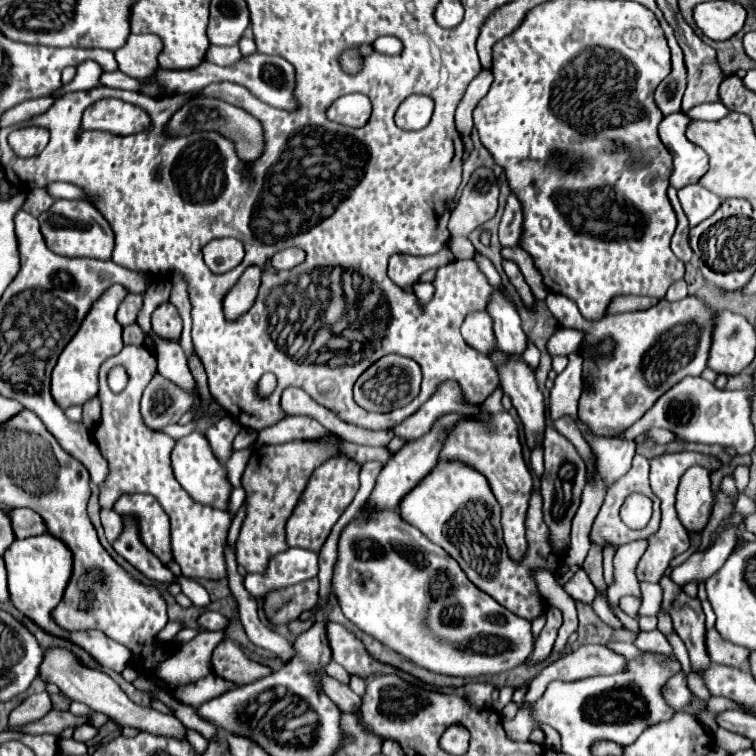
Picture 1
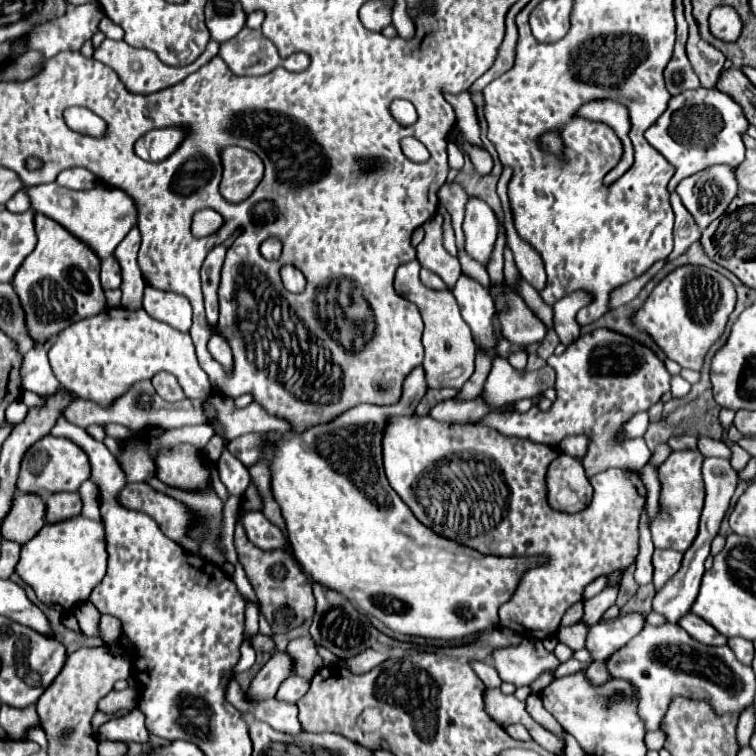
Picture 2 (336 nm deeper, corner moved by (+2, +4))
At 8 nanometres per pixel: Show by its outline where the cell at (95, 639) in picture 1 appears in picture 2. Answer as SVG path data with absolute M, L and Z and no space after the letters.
M82 516L72 520L44 524L42 530L22 546L16 574L36 592L44 604L60 604L66 610L90 598L90 592L102 582L106 574L106 542L102 522Z

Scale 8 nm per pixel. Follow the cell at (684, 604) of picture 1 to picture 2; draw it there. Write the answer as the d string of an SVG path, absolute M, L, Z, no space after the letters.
M656 548L652 564L654 564L654 586L658 590L662 588L662 584L666 584L666 580L670 580L670 576L674 576L674 572L678 572L678 568L682 566L682 554L676 550Z

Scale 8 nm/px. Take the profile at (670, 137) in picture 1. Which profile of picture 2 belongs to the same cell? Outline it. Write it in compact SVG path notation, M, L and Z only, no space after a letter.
M696 88L672 96L664 114L646 130L644 136L676 168L676 174L668 183L668 191L672 193L682 178L714 164L730 164L730 168L736 168L744 160L742 134L746 128L748 120L744 118L742 108L728 94L716 88Z

